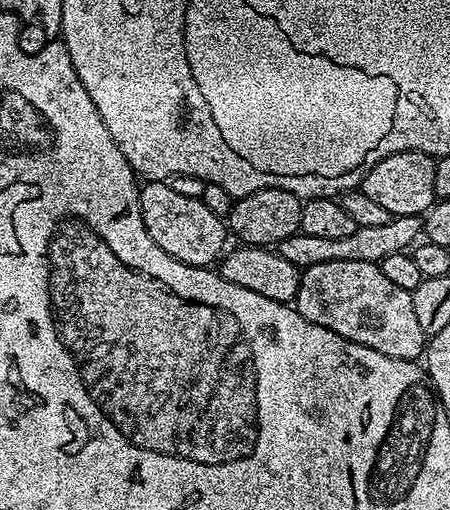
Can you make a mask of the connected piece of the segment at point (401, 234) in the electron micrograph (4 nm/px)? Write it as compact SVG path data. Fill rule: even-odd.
M416 214L411 216L390 217L387 224L370 224L368 228L359 226L351 236L330 240L324 236L307 236L300 232L287 236L275 248L283 260L291 260L291 264L299 267L311 264L327 264L327 260L363 260L364 262L380 263L387 260L387 256L404 254L422 237L423 222Z

